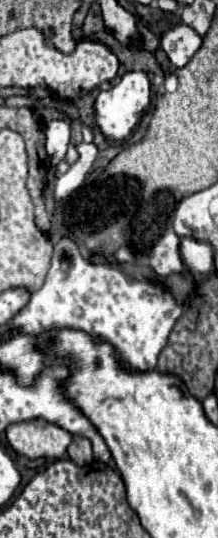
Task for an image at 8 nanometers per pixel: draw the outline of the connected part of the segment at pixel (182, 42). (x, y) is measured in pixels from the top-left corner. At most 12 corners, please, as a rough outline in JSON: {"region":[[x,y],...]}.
{"region":[[187,24],[161,34],[161,48],[175,68],[199,50],[201,36]]}

